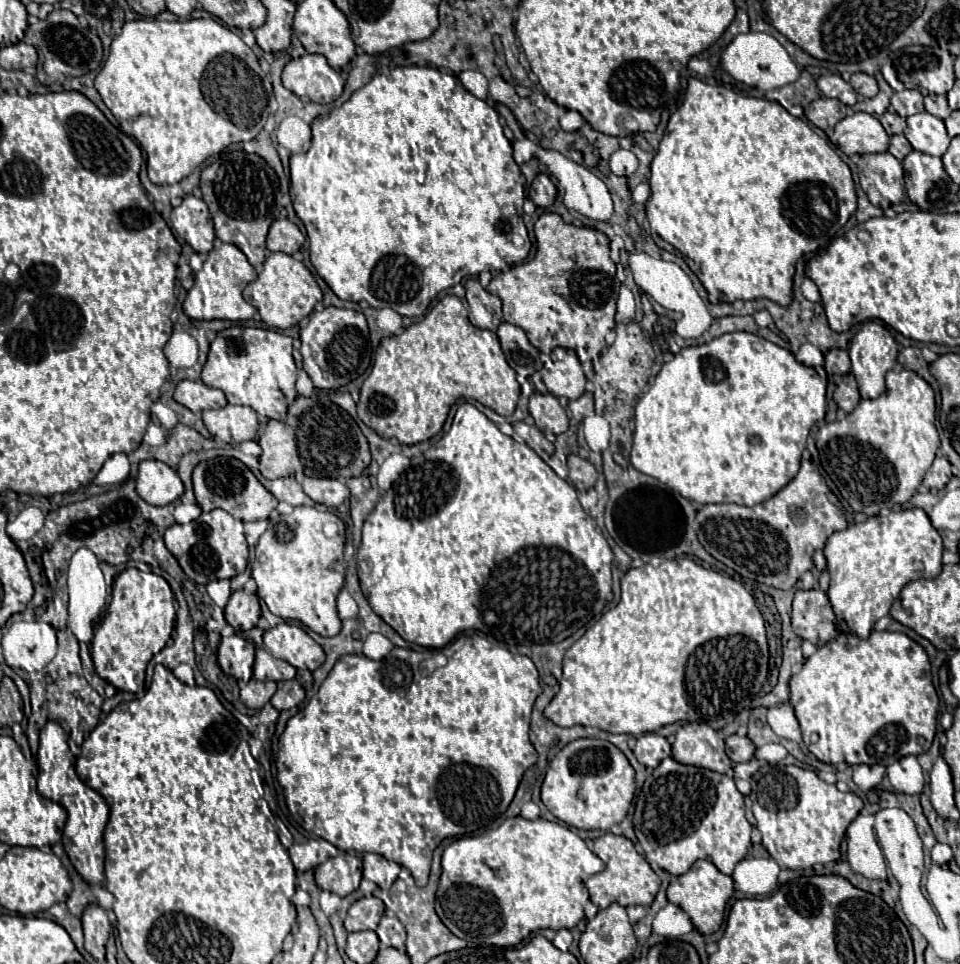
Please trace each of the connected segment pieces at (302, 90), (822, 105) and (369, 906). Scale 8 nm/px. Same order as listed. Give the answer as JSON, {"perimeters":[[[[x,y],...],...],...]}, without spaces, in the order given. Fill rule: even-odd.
{"perimeters":[[[[305,54],[285,66],[283,86],[299,98],[309,98],[317,104],[331,104],[343,92],[343,78],[323,56]]],[[[821,96],[809,104],[809,108],[805,110],[805,116],[817,128],[827,130],[827,128],[833,128],[843,118],[841,106],[843,104],[839,100],[831,100],[831,98]]],[[[359,898],[349,908],[349,914],[345,918],[347,932],[361,932],[361,930],[375,930],[381,916],[385,914],[385,906],[379,898]]]]}

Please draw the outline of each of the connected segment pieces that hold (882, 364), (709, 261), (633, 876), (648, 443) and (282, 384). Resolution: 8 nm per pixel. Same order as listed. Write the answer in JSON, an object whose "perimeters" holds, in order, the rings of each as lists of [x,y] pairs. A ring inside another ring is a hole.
{"perimeters":[[[[865,322],[849,344],[849,358],[853,364],[853,374],[859,384],[861,396],[877,398],[885,392],[885,374],[897,362],[897,342],[893,340],[891,332],[881,322]]],[[[697,78],[689,80],[685,102],[681,108],[669,118],[665,136],[661,140],[661,146],[651,162],[651,198],[645,204],[647,208],[647,220],[651,224],[651,232],[663,238],[667,244],[671,244],[675,250],[679,250],[687,262],[687,266],[697,274],[701,284],[705,286],[709,294],[709,302],[735,302],[735,300],[755,300],[755,298],[769,298],[781,306],[791,304],[793,294],[793,272],[797,260],[805,252],[815,252],[819,248],[827,248],[831,244],[831,228],[833,228],[833,240],[845,226],[845,222],[851,218],[851,214],[857,208],[857,196],[853,186],[853,176],[849,166],[835,154],[835,150],[817,136],[801,118],[791,116],[779,102],[769,102],[763,98],[745,96],[731,87],[723,84],[713,86],[701,82]]],[[[605,832],[601,834],[599,838],[593,840],[593,852],[603,860],[605,864],[605,870],[591,876],[585,886],[589,890],[589,896],[591,896],[591,902],[599,908],[607,908],[609,904],[617,902],[621,906],[631,906],[631,904],[641,904],[641,906],[649,906],[653,900],[655,900],[655,894],[659,890],[659,876],[651,870],[649,862],[637,854],[635,850],[635,844],[625,838],[625,836],[615,836],[611,832]]],[[[749,332],[723,334],[719,338],[713,338],[707,344],[683,348],[681,352],[677,352],[673,356],[673,360],[669,360],[661,366],[659,374],[653,378],[653,384],[639,398],[639,402],[635,406],[635,434],[633,434],[633,448],[631,448],[631,464],[639,472],[653,476],[659,482],[667,484],[671,490],[683,494],[683,498],[687,498],[687,500],[695,500],[699,504],[733,502],[733,504],[741,504],[741,506],[755,506],[755,504],[765,502],[771,496],[775,496],[783,486],[787,486],[793,480],[793,476],[799,470],[801,452],[805,450],[809,430],[817,420],[821,420],[825,416],[825,412],[827,412],[825,382],[819,378],[819,374],[813,368],[797,362],[789,350],[785,350],[757,334],[749,334]]],[[[231,326],[217,334],[211,342],[207,362],[203,366],[201,380],[225,392],[229,404],[251,406],[257,414],[283,420],[287,408],[293,404],[297,366],[293,360],[293,338],[275,330]]]]}

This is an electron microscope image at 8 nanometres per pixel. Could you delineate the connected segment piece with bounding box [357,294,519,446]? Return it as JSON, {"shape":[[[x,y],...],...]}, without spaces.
{"shape":[[[449,294],[439,300],[421,322],[411,324],[399,336],[381,340],[371,374],[361,386],[357,414],[381,438],[397,438],[401,444],[411,446],[429,440],[443,428],[449,408],[457,398],[473,398],[501,416],[511,416],[519,400],[519,382],[515,380],[515,370],[505,360],[497,334],[471,326],[463,302]]]}

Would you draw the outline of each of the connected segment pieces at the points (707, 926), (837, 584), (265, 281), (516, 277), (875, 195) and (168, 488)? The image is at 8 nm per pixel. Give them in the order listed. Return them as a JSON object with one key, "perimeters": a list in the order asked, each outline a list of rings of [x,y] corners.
{"perimeters":[[[[697,860],[687,874],[677,876],[669,888],[667,888],[667,898],[675,904],[679,904],[691,918],[695,930],[701,934],[713,934],[721,928],[723,918],[725,918],[725,908],[727,900],[733,896],[733,878],[719,872],[717,866],[711,860]]],[[[921,508],[891,512],[885,518],[873,516],[835,532],[827,538],[823,554],[831,574],[827,596],[835,612],[837,628],[857,638],[867,638],[873,624],[889,614],[891,604],[907,582],[935,578],[943,570],[943,540]]],[[[273,252],[265,258],[259,278],[255,282],[247,284],[247,288],[243,290],[243,298],[257,308],[257,312],[261,314],[261,320],[267,326],[291,328],[291,326],[299,324],[303,318],[307,318],[323,296],[321,296],[321,288],[317,286],[313,274],[305,268],[303,262],[295,260],[289,254]]],[[[545,212],[535,222],[535,240],[537,252],[533,260],[497,274],[489,282],[487,290],[503,300],[503,320],[525,330],[529,342],[537,350],[551,354],[561,346],[575,350],[581,362],[597,358],[607,346],[607,334],[615,328],[615,302],[619,294],[619,282],[615,274],[617,270],[609,252],[609,238],[593,228],[577,228],[573,224],[565,224],[563,218],[555,212]]],[[[889,152],[861,155],[858,170],[860,186],[873,206],[886,209],[905,198],[902,163]]],[[[143,460],[137,474],[137,494],[153,506],[165,506],[183,494],[183,482],[173,468],[159,460]]]]}

